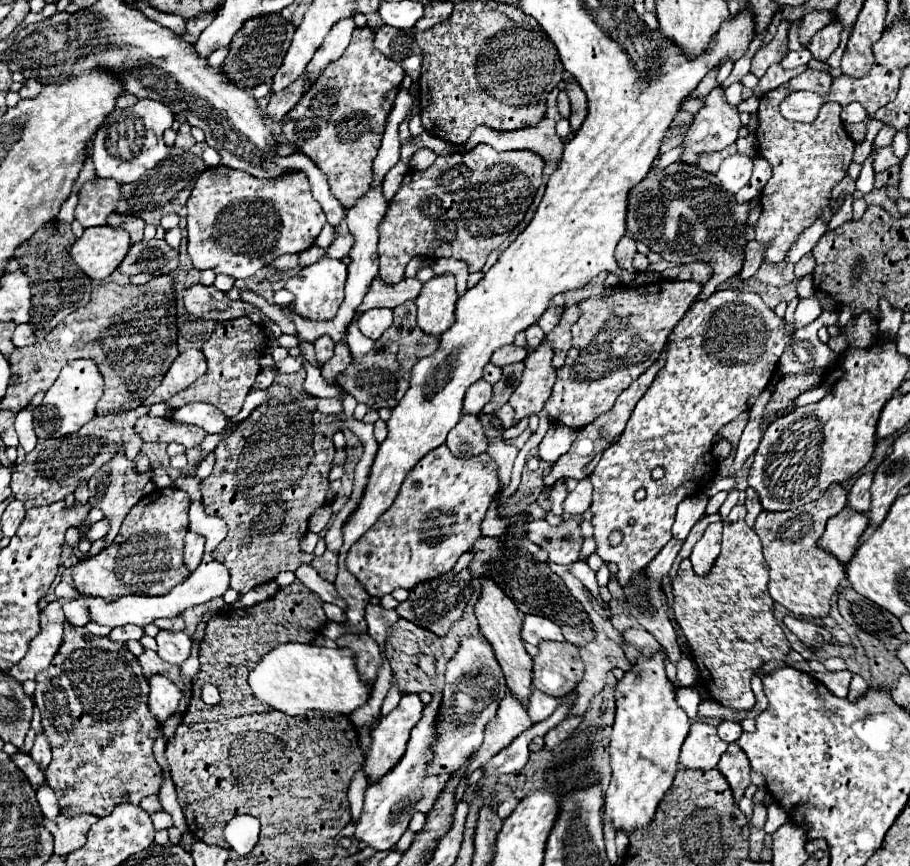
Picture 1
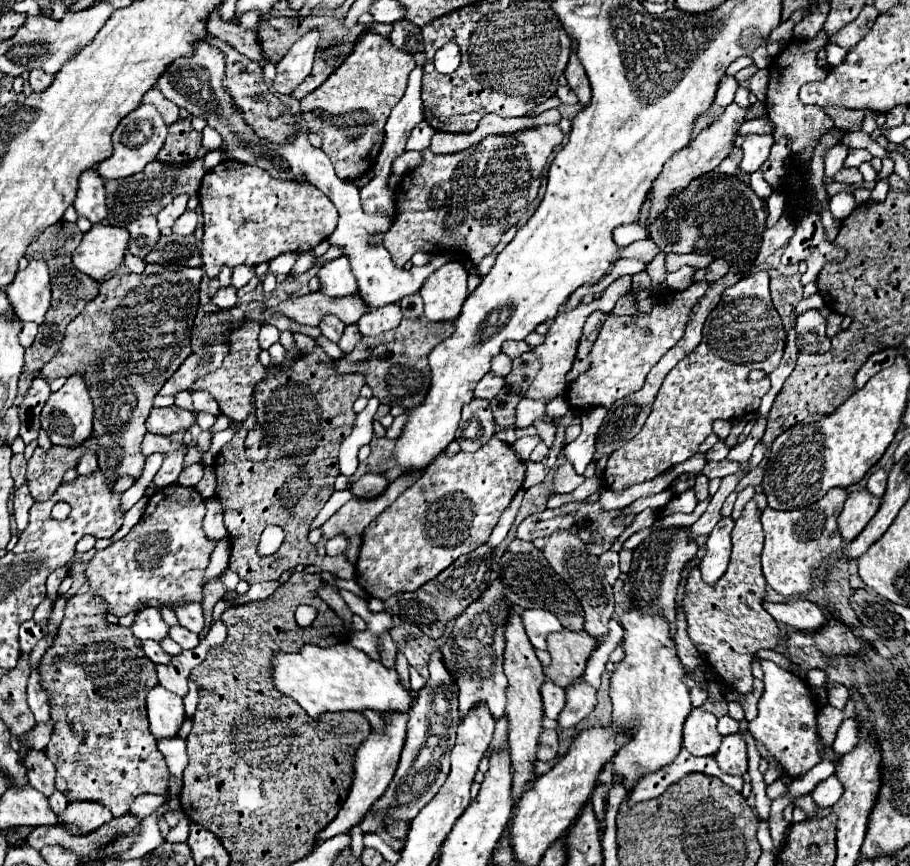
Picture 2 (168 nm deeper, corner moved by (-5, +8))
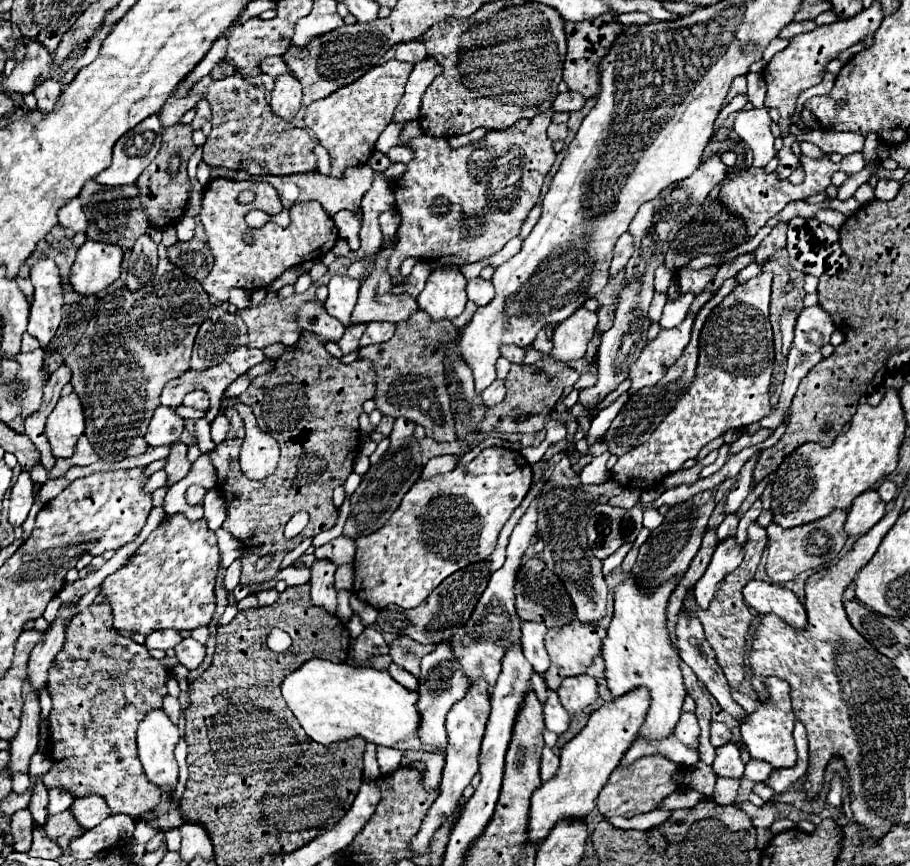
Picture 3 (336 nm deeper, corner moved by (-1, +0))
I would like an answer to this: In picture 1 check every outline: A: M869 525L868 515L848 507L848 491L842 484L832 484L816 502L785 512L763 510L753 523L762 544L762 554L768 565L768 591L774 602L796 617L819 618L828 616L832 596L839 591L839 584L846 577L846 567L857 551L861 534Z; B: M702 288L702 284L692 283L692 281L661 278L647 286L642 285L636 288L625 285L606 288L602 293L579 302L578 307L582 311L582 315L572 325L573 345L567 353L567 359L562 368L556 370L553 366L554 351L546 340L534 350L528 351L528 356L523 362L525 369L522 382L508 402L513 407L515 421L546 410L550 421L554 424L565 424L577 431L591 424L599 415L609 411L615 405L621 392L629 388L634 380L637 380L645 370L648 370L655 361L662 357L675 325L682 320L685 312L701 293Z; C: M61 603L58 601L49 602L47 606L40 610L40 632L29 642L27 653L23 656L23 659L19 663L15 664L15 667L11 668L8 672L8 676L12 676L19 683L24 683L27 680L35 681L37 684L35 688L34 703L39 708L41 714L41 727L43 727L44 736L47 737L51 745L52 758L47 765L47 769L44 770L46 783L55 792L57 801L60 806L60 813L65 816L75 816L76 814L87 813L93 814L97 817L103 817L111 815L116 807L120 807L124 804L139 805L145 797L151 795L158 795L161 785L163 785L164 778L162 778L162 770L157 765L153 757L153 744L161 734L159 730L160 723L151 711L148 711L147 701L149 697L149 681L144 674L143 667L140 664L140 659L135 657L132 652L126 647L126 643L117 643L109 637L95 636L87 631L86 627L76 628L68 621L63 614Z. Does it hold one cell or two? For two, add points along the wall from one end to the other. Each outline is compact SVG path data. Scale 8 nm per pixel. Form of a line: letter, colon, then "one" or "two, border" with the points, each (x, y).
A: two, border (847, 507), (843, 507), (826, 522), (824, 532), (817, 540), (821, 547), (842, 563)
B: two, border (556, 370), (556, 378), (550, 395), (544, 403), (544, 409)
C: two, border (65, 620), (63, 623), (62, 641), (58, 649), (47, 666), (34, 679)

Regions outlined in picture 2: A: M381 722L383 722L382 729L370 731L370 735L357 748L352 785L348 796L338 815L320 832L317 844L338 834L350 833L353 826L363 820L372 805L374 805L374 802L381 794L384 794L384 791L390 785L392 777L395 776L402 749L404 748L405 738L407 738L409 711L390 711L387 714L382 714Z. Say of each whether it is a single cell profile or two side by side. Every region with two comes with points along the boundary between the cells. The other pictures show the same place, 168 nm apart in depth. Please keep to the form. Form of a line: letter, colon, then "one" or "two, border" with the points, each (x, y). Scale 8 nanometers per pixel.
A: one

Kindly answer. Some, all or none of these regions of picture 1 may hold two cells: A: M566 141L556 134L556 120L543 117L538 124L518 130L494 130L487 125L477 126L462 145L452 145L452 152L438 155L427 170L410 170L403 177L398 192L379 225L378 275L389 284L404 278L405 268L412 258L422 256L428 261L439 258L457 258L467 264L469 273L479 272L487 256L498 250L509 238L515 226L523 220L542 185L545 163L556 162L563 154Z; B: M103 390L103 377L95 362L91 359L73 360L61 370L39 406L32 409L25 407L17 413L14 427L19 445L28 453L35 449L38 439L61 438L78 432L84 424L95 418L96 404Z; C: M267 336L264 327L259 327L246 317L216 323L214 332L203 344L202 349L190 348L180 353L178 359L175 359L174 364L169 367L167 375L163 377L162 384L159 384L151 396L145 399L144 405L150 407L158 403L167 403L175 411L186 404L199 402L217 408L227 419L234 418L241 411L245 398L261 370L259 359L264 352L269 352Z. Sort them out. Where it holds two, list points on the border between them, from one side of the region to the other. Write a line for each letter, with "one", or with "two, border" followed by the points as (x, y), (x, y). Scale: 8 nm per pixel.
A: two, border (452, 152), (468, 151), (479, 143), (485, 143), (498, 151), (535, 151), (546, 162)
B: two, border (32, 409), (33, 431), (38, 438)
C: two, border (202, 349), (206, 359), (206, 370), (192, 383), (173, 395), (167, 402)

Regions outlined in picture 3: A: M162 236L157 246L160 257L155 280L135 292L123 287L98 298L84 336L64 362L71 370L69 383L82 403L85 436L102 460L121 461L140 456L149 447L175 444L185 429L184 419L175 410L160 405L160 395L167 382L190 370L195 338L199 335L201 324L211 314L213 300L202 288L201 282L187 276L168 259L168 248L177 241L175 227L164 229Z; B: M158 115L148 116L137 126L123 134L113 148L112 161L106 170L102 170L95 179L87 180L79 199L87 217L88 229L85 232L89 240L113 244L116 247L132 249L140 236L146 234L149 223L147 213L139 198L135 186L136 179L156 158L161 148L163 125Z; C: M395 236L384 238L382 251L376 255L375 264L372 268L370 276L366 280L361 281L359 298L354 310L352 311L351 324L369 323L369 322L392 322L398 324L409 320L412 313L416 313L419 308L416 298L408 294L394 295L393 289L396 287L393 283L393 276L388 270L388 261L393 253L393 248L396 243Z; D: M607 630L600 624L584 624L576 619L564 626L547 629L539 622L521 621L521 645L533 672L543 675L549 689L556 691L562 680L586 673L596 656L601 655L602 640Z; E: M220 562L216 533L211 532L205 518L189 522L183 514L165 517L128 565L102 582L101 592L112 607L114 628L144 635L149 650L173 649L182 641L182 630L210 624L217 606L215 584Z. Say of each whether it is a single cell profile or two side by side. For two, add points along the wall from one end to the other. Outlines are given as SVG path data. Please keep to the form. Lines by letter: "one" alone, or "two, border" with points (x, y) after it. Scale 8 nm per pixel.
A: two, border (160, 405), (153, 412), (143, 436), (143, 439), (149, 446)
B: two, border (94, 181), (108, 186), (134, 185)
C: one
D: two, border (547, 629), (544, 635), (544, 646), (549, 665), (543, 675)
E: two, border (180, 631), (170, 628), (160, 629), (151, 631), (145, 637)

